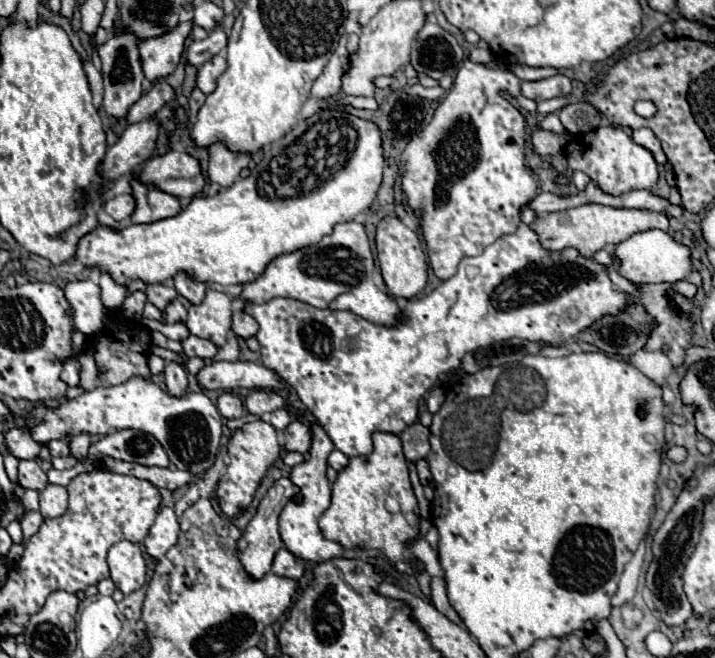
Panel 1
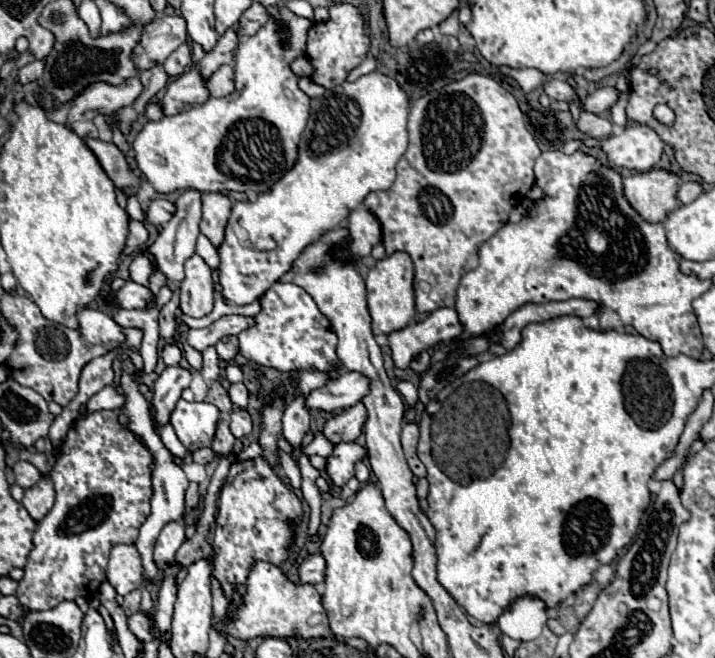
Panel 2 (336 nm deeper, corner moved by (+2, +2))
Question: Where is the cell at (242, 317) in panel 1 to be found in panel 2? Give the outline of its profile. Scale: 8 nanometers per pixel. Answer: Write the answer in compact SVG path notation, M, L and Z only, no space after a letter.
M226 336L226 338L222 338L222 340L216 344L216 352L218 352L218 358L224 360L224 362L234 360L234 356L238 354L238 338L236 338L236 336Z

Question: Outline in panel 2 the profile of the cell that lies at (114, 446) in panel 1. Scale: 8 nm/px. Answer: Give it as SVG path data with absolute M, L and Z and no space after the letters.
M168 366L154 382L154 412L156 422L164 426L170 420L170 412L174 410L176 402L180 400L180 394L184 388L188 388L192 382L192 372L182 366Z

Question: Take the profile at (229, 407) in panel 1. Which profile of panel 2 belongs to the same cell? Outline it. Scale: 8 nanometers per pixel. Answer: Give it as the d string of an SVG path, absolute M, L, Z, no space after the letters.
M224 420L218 422L218 430L214 436L214 444L212 444L212 452L214 454L230 454L234 448L234 436L230 434L230 428L226 426Z

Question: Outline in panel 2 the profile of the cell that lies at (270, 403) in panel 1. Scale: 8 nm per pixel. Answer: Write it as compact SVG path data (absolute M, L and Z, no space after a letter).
M234 408L230 414L230 432L234 438L244 438L252 432L252 420L244 408Z

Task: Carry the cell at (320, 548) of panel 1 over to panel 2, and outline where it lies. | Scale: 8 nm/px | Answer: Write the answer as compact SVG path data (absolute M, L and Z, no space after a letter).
M346 442L338 444L328 458L326 472L332 480L334 486L344 486L352 476L354 476L354 466L356 462L362 462L366 458L366 448L356 444L356 442Z

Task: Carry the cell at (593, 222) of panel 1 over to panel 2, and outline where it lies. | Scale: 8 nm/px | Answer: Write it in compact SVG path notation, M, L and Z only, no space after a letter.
M664 168L636 172L624 178L624 186L628 202L646 222L662 222L662 218L680 204L676 198L680 176Z

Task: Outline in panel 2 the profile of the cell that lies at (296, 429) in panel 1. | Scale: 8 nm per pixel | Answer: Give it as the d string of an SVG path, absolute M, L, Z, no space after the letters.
M358 402L358 404L350 406L348 410L344 410L342 414L330 418L324 424L324 436L332 444L352 442L362 434L364 422L366 422L366 406L362 402Z

